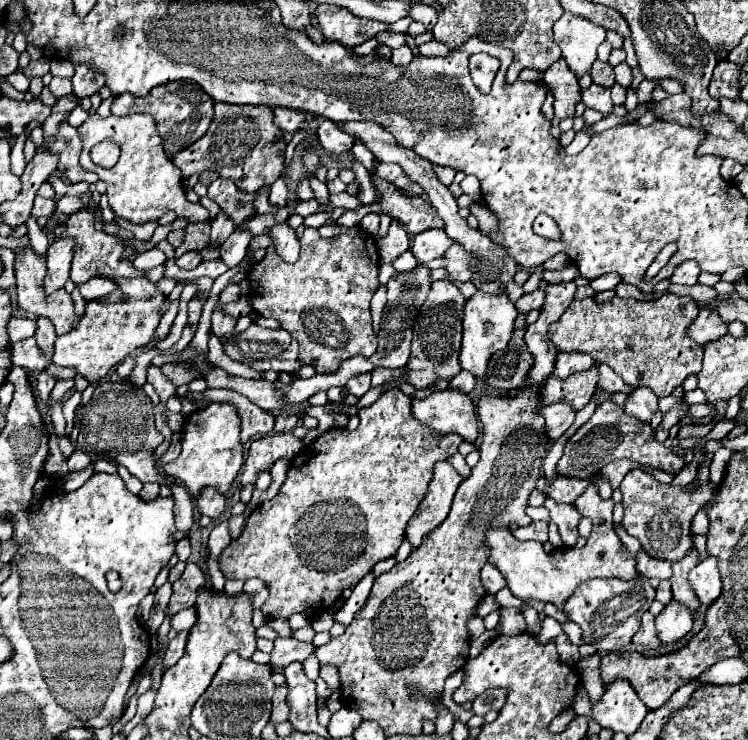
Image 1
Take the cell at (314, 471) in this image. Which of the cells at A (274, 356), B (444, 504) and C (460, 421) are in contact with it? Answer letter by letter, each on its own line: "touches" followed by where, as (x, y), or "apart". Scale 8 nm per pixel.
A: apart
B: touches (425, 495)
C: touches (431, 427)

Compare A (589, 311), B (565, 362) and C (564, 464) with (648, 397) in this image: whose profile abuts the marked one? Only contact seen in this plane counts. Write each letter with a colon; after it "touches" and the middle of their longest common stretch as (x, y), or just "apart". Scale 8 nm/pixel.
A: touches (648, 387)
B: apart
C: touches (634, 416)

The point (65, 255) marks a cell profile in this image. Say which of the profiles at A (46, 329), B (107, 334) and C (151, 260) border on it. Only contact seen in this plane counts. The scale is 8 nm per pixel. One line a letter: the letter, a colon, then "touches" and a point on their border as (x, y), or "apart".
A: apart
B: touches (72, 252)
C: apart

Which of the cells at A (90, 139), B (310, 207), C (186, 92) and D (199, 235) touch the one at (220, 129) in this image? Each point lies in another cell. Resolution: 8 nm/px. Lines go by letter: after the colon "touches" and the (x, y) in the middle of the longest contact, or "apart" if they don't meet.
A: touches (178, 169)
B: apart
C: touches (188, 146)
D: apart

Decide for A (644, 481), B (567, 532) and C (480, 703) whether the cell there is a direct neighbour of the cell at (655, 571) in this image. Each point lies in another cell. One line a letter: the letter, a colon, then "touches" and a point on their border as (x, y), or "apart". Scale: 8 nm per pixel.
A: touches (655, 557)
B: apart
C: apart

